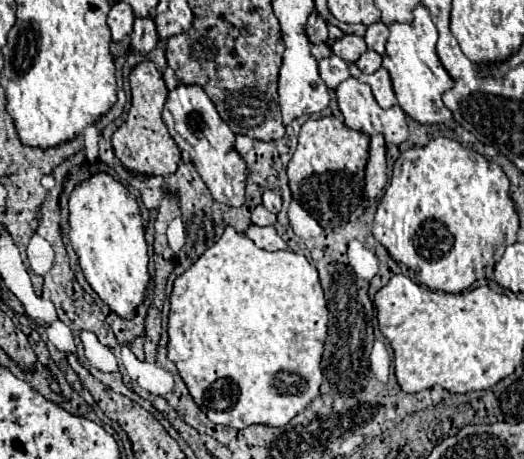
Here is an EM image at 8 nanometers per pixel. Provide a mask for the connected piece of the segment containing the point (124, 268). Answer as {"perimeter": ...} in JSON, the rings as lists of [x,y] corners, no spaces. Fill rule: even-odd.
{"perimeter":[[[98,171],[92,173],[88,179],[80,181],[68,199],[68,221],[70,221],[70,241],[74,251],[78,253],[80,267],[86,275],[86,281],[92,285],[92,289],[100,295],[100,299],[120,317],[134,317],[136,307],[144,301],[146,283],[150,279],[148,275],[148,245],[144,239],[144,225],[142,215],[138,209],[136,195],[116,177],[110,173]]]}

